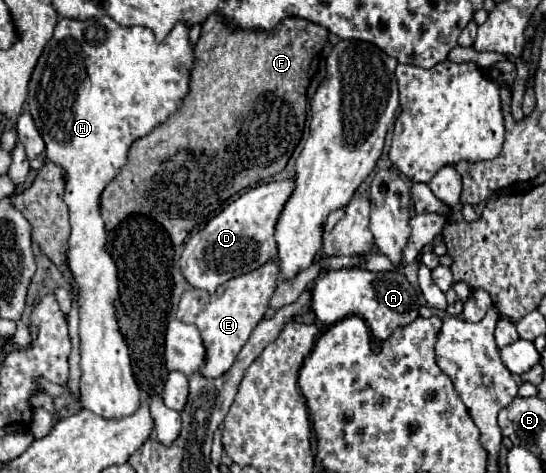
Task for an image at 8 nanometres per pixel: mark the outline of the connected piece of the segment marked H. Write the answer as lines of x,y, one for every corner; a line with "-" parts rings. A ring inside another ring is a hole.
111,16
73,20
61,18
55,26
53,38
43,48
39,62
29,80
27,110
35,120
41,138
47,144
47,160
63,168
65,192
63,200
69,208
69,250
67,266
71,282
77,292
79,306
79,352
81,352
81,382
79,402
83,408
103,418
123,418
139,408
139,388
133,378
129,348
119,330
115,316
115,300
119,298
119,278
113,256
109,254
109,232
105,228
99,198
105,186
119,174
127,162
131,144
137,138
147,136
153,128
163,124
175,110
179,110
183,98
189,94
189,76
195,66
195,46
189,40
189,26
177,22
167,38
157,44
149,28
143,26
119,26

